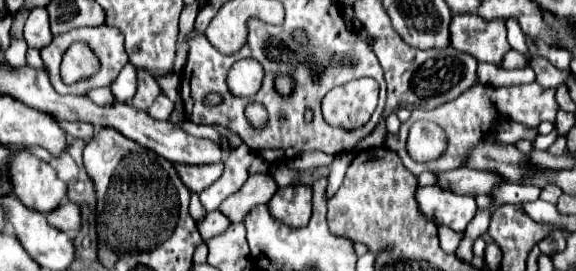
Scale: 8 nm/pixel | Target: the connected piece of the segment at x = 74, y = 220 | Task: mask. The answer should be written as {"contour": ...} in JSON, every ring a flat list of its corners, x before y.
{"contour":[[67,198,61,201,59,211,47,215,47,221,65,233,77,233,81,229,81,207,77,203,67,203]]}

